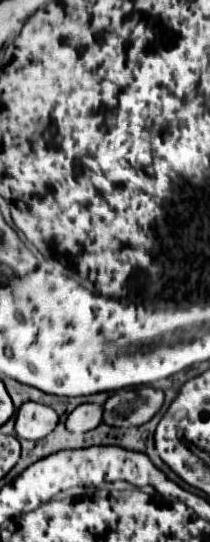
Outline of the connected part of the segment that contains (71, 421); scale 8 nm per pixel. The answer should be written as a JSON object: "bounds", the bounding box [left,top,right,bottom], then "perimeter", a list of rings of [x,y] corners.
{"bounds":[66,403,102,433],"perimeter":[[[86,403],[76,407],[68,419],[66,419],[66,429],[70,433],[86,433],[90,429],[94,429],[96,425],[100,425],[102,421],[102,405],[96,403]]]}

